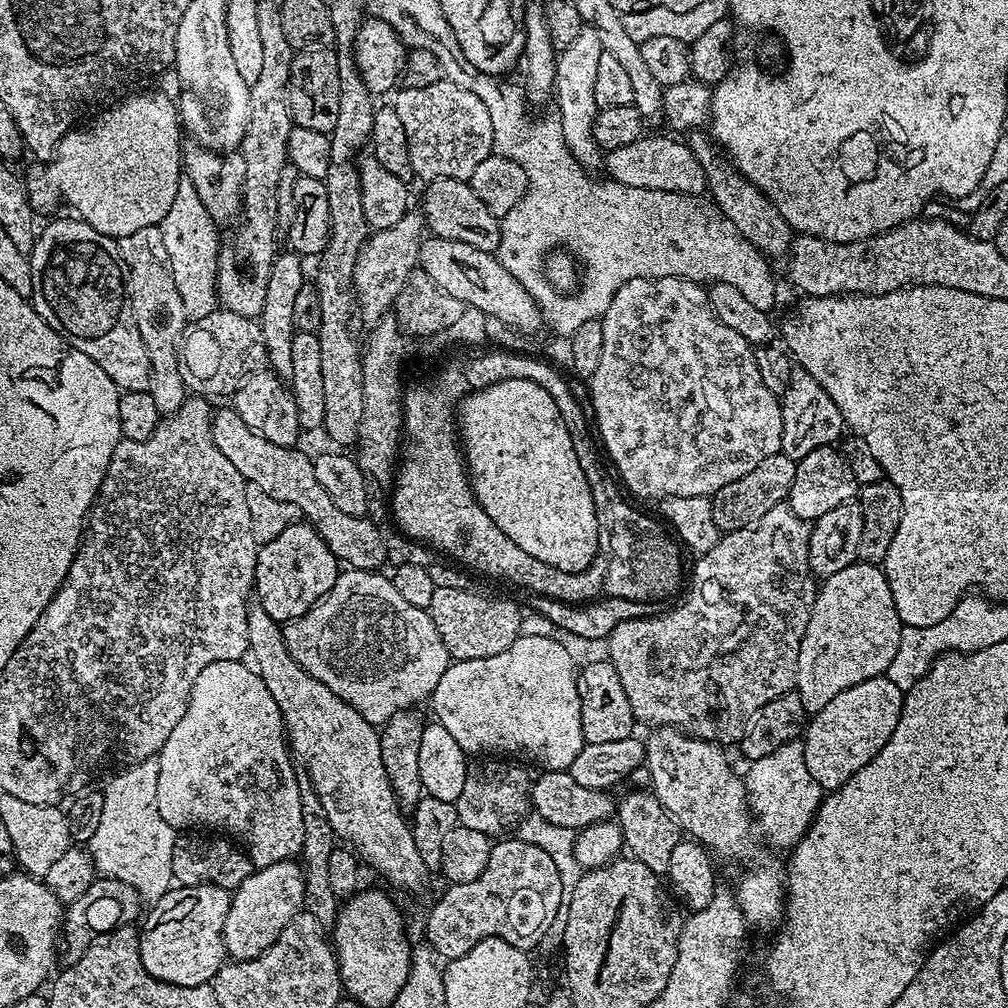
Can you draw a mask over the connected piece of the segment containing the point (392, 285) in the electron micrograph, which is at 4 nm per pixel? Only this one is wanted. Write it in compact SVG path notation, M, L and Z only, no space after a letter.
M409 210L394 226L377 228L369 235L362 246L354 266L354 300L364 307L364 316L368 322L375 322L381 315L393 307L411 272L417 271L420 258L420 241L425 239L426 225L419 211Z

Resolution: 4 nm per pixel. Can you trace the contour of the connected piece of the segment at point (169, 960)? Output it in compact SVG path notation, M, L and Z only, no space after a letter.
M213 884L176 886L155 901L143 917L144 929L141 927L138 932L144 969L154 979L174 986L198 986L212 981L226 962L224 927L231 901L229 889Z

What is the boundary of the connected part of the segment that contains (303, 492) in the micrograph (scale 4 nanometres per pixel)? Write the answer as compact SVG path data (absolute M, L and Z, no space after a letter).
M217 407L212 414L212 437L214 446L230 458L230 463L238 469L238 474L249 484L266 490L270 498L278 498L278 502L290 502L298 506L301 517L311 524L312 529L326 542L326 546L336 555L337 561L349 569L363 568L376 570L380 563L386 560L384 537L381 529L376 527L368 518L342 514L334 502L318 486L318 478L314 474L313 457L299 452L299 447L274 446L274 442L266 442L262 434L252 428L247 428L238 418L235 408Z

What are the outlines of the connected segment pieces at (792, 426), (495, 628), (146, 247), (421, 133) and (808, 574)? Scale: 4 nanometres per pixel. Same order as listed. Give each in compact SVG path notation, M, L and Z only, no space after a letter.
M797 367L793 371L790 386L784 391L781 399L780 409L782 410L780 451L794 461L806 458L810 450L835 445L841 439L840 431L845 431L846 428L838 406L834 406L834 398L830 398L824 387L802 367Z
M436 588L426 611L434 622L434 630L438 630L438 638L442 638L442 646L446 646L453 661L494 658L494 654L502 654L502 650L521 636L522 608L500 596L483 596L480 590Z
M159 227L134 230L134 234L119 237L116 240L116 256L124 277L124 295L128 298L138 334L142 334L142 346L146 346L146 358L149 359L150 382L147 391L150 398L154 398L154 406L158 406L161 417L169 416L186 399L176 358L176 343L184 329L186 317L178 286L174 286L170 258L166 258L166 246L162 246Z
M441 78L434 82L434 86L401 87L395 96L394 107L406 130L406 142L410 146L410 166L417 177L421 176L421 181L446 178L471 181L478 162L493 155L490 114L486 111L486 106L482 106L481 100L470 94L470 90L462 90L462 86L454 86L454 82Z
M787 503L774 506L758 518L750 527L743 528L737 532L725 532L720 541L714 546L714 550L706 550L695 557L696 565L691 565L690 579L683 593L684 601L677 608L669 612L643 616L630 622L622 622L608 636L609 656L608 660L618 670L618 678L622 681L622 690L626 690L626 699L632 707L632 719L637 725L659 726L662 728L677 728L687 736L693 736L699 740L708 740L711 744L721 746L735 745L744 736L748 729L752 715L766 702L774 702L782 694L793 691L796 686L796 671L798 670L798 650L802 642L802 634L806 634L806 622L810 622L812 607L816 601L816 589L818 587L817 577L810 570L810 534L812 524L809 521L798 518L794 510L790 510Z

